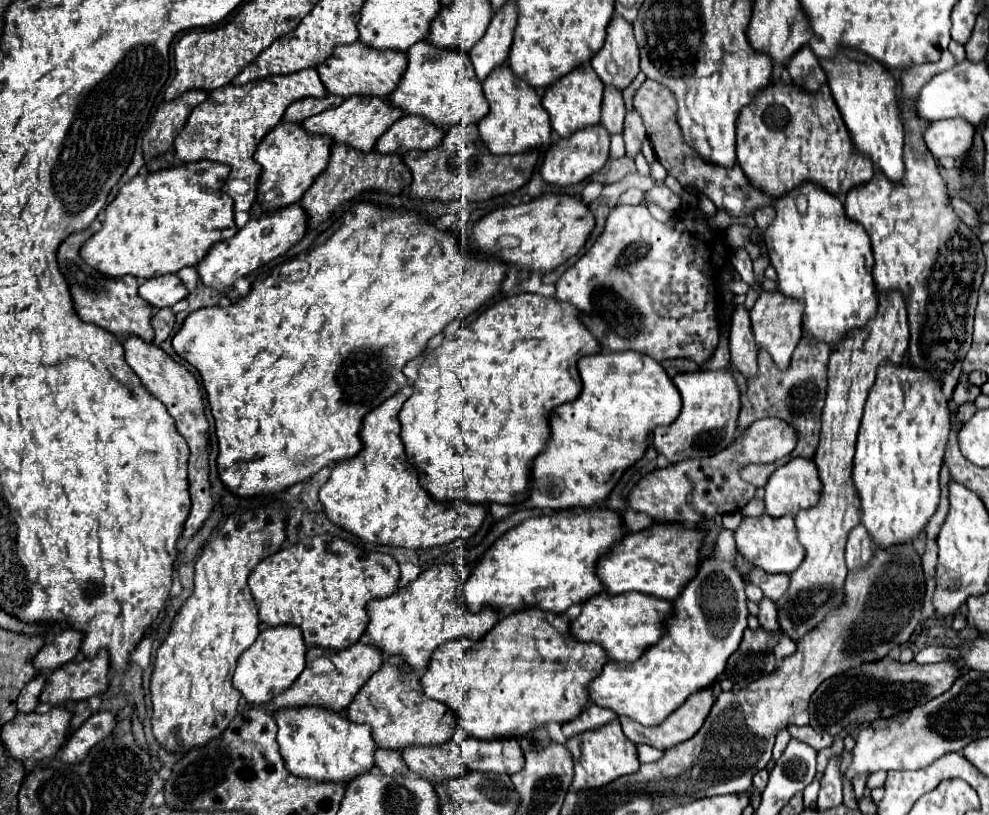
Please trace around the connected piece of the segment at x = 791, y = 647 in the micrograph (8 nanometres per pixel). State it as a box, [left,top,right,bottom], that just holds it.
[774,635,796,661]

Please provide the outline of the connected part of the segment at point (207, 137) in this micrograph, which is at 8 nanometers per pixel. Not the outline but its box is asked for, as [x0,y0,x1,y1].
[174,69,328,211]

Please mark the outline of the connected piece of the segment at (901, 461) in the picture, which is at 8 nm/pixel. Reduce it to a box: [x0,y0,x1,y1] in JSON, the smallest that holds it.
[854,363,950,547]

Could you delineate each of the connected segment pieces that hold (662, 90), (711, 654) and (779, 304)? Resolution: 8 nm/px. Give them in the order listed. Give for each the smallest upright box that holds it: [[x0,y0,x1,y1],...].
[[634,79,772,209],[588,529,748,727],[750,291,804,369]]

